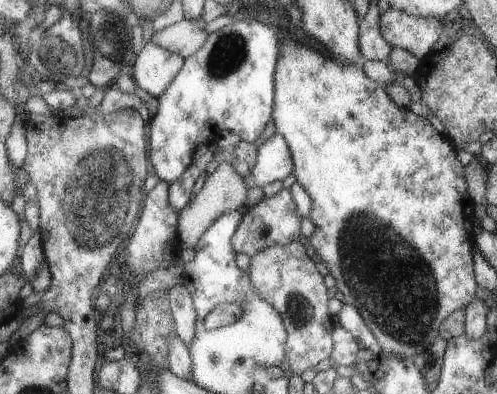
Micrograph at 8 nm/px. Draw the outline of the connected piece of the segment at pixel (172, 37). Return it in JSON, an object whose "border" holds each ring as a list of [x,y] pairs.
{"border":[[[184,18],[175,24],[155,29],[151,41],[175,54],[189,58],[207,42],[210,34],[204,27],[204,22]]]}

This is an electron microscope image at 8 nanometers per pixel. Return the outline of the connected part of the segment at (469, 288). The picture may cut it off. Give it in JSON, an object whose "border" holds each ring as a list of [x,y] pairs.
{"border":[[[290,32],[285,38],[280,41],[281,54],[279,56],[279,64],[277,66],[277,78],[275,84],[275,107],[273,109],[272,120],[276,127],[276,132],[281,133],[287,144],[289,144],[289,148],[291,150],[291,154],[294,160],[294,175],[297,178],[297,182],[309,192],[309,196],[313,198],[313,210],[311,210],[311,214],[309,214],[309,219],[314,223],[315,230],[313,234],[309,237],[310,244],[312,248],[315,250],[315,253],[320,256],[320,258],[326,263],[326,266],[329,268],[330,274],[336,281],[336,287],[338,290],[342,292],[344,296],[345,302],[349,304],[355,305],[361,316],[367,322],[367,326],[371,328],[374,332],[375,336],[377,336],[377,340],[380,343],[380,350],[382,350],[385,356],[389,356],[389,358],[414,358],[417,354],[421,354],[423,350],[427,350],[429,346],[432,346],[433,342],[440,337],[439,330],[441,328],[441,324],[443,324],[445,318],[449,315],[453,314],[456,310],[464,309],[468,306],[469,303],[472,302],[475,292],[476,292],[476,279],[473,276],[473,252],[475,251],[475,225],[478,224],[478,220],[475,216],[473,216],[473,208],[477,208],[477,204],[473,202],[473,197],[470,195],[468,188],[468,181],[466,180],[465,167],[461,162],[459,162],[459,158],[457,158],[457,147],[452,145],[451,140],[445,136],[445,134],[438,132],[433,128],[433,124],[429,122],[427,117],[421,117],[413,114],[408,107],[401,108],[400,105],[393,100],[389,93],[386,90],[386,87],[381,83],[371,80],[365,70],[363,70],[363,63],[353,63],[353,62],[339,62],[339,60],[335,60],[335,58],[329,57],[327,58],[323,54],[319,52],[319,49],[311,48],[303,43],[299,43],[295,36],[291,35]]]}

